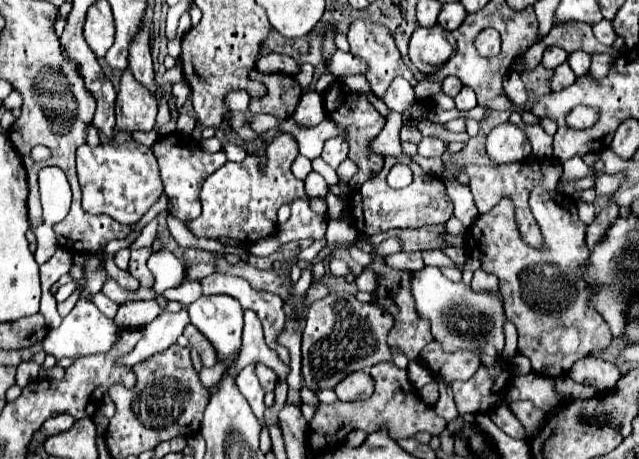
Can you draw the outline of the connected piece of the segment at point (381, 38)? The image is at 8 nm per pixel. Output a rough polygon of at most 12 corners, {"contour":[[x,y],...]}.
{"contour":[[369,19],[349,27],[351,53],[369,63],[371,93],[395,77],[417,83],[387,27]]}

